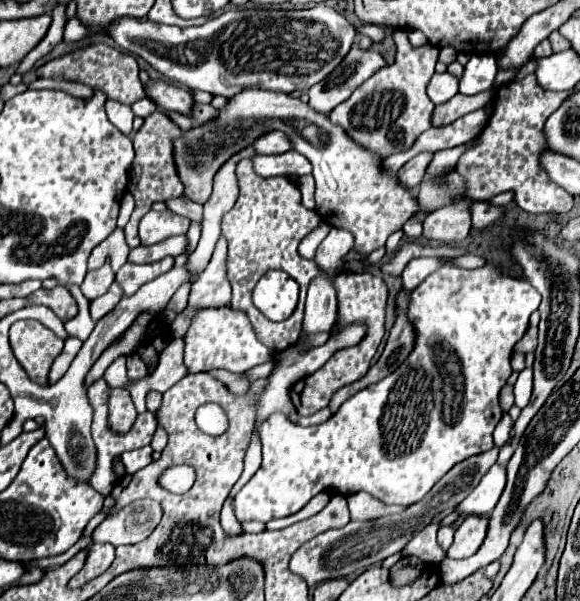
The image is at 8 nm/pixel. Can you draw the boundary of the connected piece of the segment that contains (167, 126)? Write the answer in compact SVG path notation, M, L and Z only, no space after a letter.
M155 111L145 119L143 127L133 137L135 161L131 167L129 189L131 189L131 195L135 197L135 211L124 228L125 239L130 248L135 248L141 244L138 225L143 215L151 209L151 205L157 201L167 201L167 199L183 195L185 187L179 179L175 157L173 157L173 141L179 139L181 135L183 135L183 131L165 111Z

